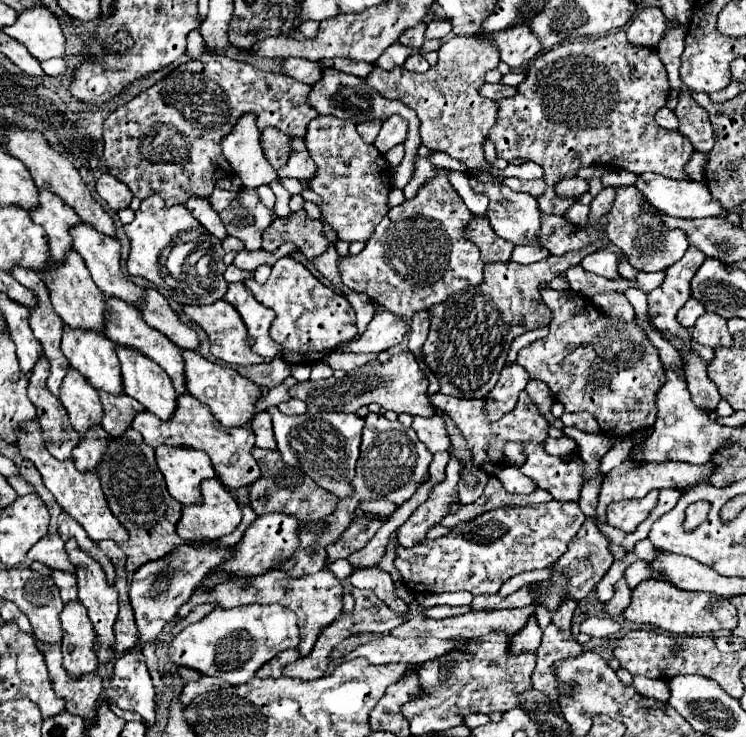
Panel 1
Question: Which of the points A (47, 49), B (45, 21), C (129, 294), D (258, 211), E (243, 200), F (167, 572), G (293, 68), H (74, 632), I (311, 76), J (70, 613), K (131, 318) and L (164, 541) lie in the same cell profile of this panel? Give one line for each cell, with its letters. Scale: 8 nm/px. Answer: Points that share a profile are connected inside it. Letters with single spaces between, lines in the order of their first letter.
A B
C
D E
F
G I
H J
K
L

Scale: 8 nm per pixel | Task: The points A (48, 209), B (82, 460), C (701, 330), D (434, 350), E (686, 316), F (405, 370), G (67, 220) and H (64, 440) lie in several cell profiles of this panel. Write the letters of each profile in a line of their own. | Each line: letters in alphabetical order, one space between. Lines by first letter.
A G
B
C
D
E
F
H

